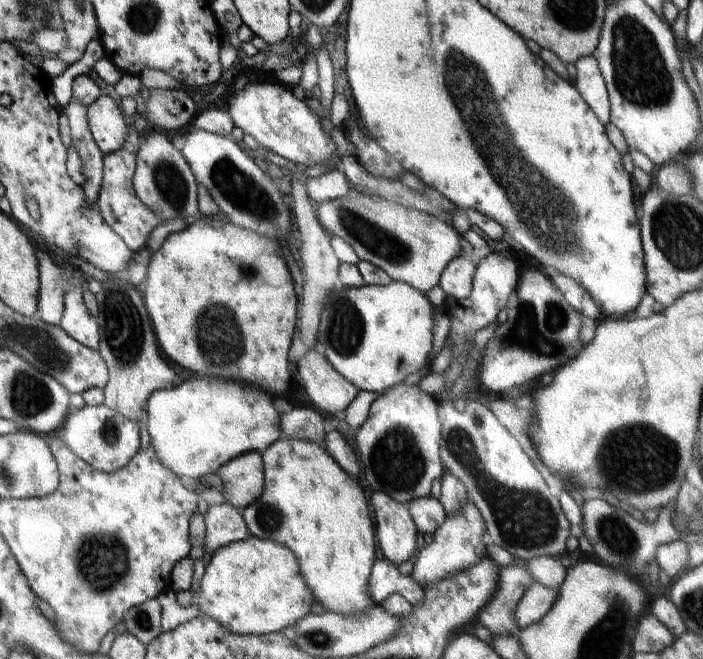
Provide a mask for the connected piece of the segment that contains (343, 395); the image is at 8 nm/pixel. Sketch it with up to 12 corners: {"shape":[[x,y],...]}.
{"shape":[[317,348],[296,362],[315,407],[346,415],[359,388]]}

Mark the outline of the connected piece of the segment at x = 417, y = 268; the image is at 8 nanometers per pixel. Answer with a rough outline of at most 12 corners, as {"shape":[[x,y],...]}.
{"shape":[[356,191],[318,222],[423,293],[465,251],[444,220]]}

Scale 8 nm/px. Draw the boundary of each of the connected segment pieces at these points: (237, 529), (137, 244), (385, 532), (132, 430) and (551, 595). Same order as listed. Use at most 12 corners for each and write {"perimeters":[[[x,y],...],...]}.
{"perimeters":[[[228,503],[209,506],[207,528],[192,560],[212,556],[250,535],[241,511]],[[144,134],[103,155],[96,208],[135,253],[162,222],[134,192]],[[385,492],[370,496],[378,546],[387,561],[415,553],[409,509]],[[106,405],[70,412],[56,436],[110,474],[140,450],[140,426]],[[529,586],[513,610],[518,631],[540,622],[557,590]]]}

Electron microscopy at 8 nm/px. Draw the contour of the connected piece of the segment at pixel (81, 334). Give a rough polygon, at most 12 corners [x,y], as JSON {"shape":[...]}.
{"shape":[[82,282],[64,297],[59,327],[99,350],[100,327],[82,299]]}

